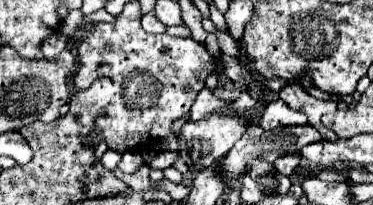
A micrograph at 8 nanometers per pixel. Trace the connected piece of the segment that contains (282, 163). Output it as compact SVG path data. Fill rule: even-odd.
M288 154L288 156L278 158L278 160L274 162L274 168L276 168L280 174L284 174L284 176L292 176L294 170L298 168L298 164L300 164L300 154Z

